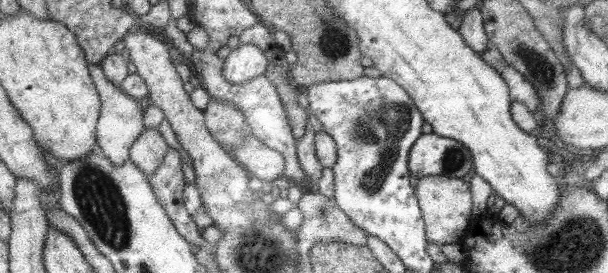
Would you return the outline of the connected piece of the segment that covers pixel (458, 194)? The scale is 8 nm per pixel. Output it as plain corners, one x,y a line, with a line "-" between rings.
429,175
421,177
415,186
423,222
426,223
426,238
435,245
459,243
464,237
463,232
469,224
467,220
469,220
469,214
471,214
469,184
465,184
465,179

